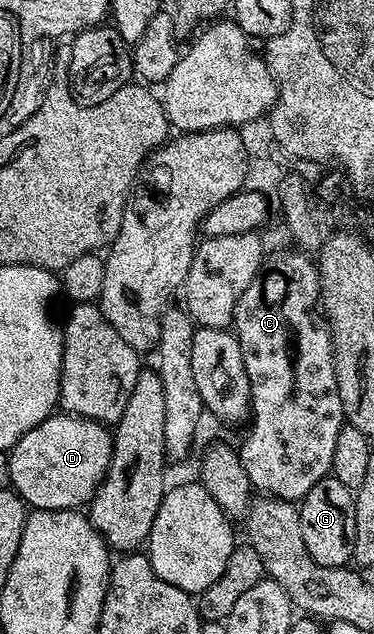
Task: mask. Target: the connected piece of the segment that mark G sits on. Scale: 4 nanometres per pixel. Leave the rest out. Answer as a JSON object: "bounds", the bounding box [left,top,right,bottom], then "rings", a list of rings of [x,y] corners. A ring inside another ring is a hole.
{"bounds":[298,476,355,566],"rings":[[[334,476],[323,478],[298,503],[301,537],[317,564],[347,566],[355,557],[355,496],[352,487]]]}

